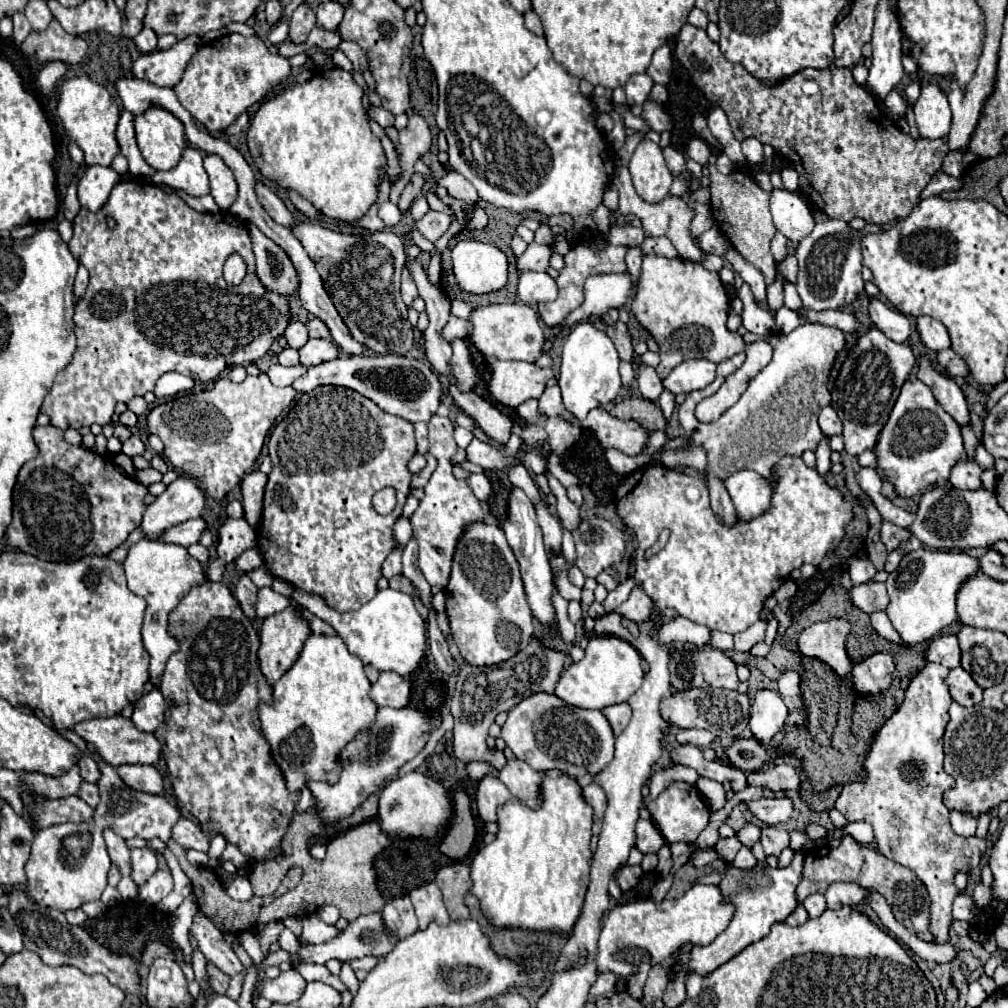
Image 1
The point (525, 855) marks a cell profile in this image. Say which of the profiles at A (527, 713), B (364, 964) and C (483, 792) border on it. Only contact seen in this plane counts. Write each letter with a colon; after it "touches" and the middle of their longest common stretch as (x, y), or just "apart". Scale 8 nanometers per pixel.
A: touches (559, 770)
B: apart
C: touches (498, 806)

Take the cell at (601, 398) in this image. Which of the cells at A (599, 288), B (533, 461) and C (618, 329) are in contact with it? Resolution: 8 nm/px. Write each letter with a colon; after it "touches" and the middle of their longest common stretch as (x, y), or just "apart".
A: touches (579, 321)
B: apart
C: touches (613, 343)

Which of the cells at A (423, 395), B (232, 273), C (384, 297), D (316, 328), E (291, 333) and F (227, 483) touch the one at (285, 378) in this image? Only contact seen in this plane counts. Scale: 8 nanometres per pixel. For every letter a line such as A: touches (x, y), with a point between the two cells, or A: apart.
A: touches (299, 376)
B: apart
C: apart
D: apart
E: apart
F: touches (273, 383)

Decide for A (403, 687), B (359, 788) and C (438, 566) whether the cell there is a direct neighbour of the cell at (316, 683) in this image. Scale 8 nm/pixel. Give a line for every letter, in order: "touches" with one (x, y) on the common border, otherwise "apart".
A: touches (371, 697)
B: touches (342, 755)
C: apart

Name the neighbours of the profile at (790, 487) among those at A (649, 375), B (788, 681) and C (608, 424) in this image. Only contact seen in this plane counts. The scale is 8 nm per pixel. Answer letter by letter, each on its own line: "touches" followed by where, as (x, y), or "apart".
A: apart
B: apart
C: touches (623, 452)

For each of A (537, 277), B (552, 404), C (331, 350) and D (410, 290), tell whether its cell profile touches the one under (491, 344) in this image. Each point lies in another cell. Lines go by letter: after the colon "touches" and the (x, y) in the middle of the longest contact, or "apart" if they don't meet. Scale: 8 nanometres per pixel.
A: touches (526, 302)
B: apart
C: apart
D: apart

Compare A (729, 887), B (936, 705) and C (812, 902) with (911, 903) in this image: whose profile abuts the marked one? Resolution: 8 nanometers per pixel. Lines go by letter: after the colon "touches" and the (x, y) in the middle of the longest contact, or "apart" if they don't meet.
A: touches (796, 890)
B: touches (916, 877)
C: touches (810, 895)

